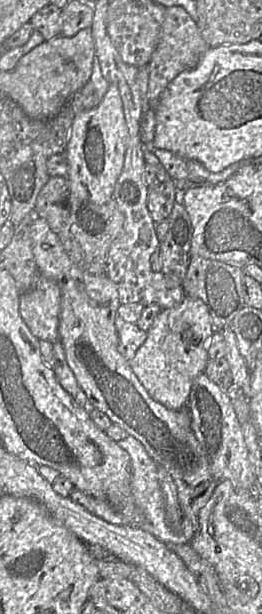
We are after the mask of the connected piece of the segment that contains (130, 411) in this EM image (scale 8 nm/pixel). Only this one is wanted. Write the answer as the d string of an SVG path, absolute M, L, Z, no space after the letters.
M37 217L33 221L31 237L34 259L41 275L55 282L60 289L59 339L64 346L67 363L86 394L88 410L97 409L105 413L113 424L120 426L127 435L133 436L143 445L154 461L159 475L171 476L176 484L178 500L183 512L181 524L183 544L187 544L198 529L199 511L208 502L219 482L212 474L209 460L191 430L189 412L185 408L169 409L154 400L132 370L129 361L119 352L115 318L121 303L115 283L105 274L92 274L76 265L64 250L59 237L42 217Z

